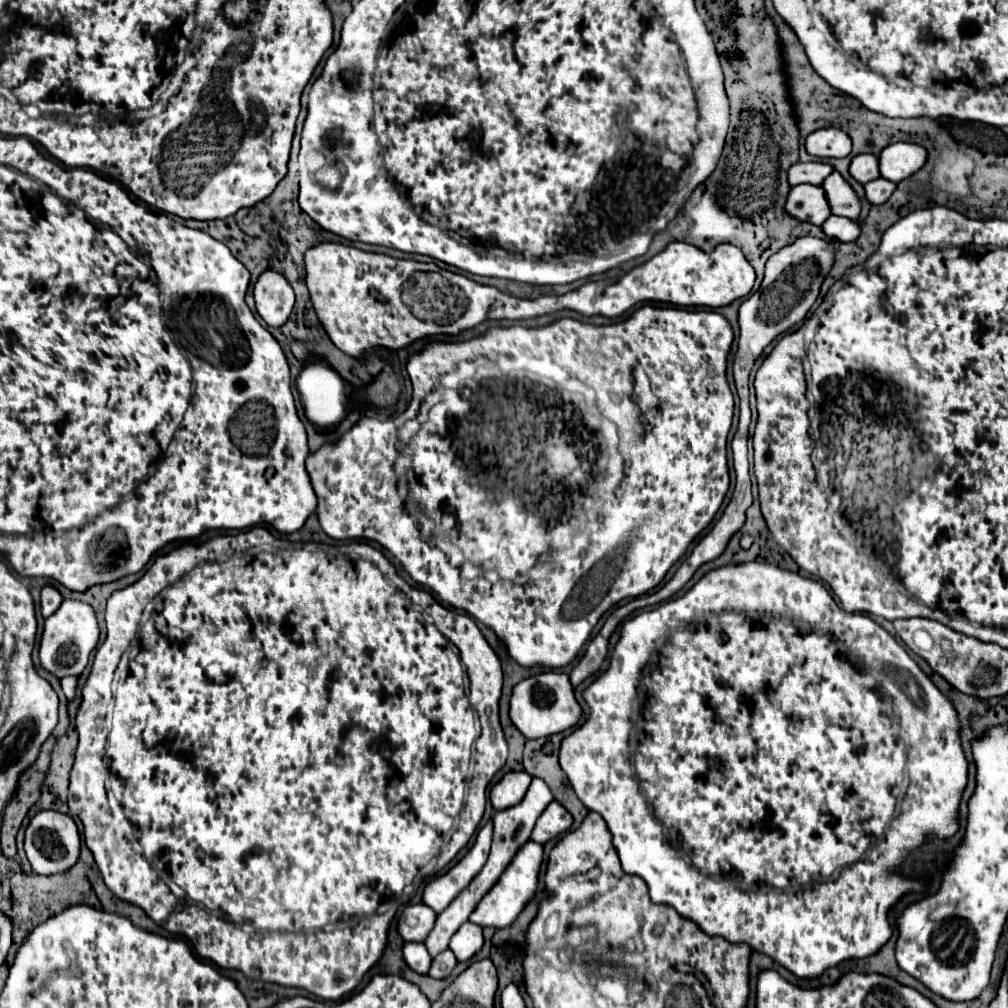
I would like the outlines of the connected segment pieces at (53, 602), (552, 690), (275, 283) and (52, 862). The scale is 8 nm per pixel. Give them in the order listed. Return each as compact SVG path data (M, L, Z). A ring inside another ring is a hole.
M44 586L44 588L42 588L42 598L40 598L42 614L44 614L44 616L54 614L54 612L60 608L62 600L64 600L64 598L62 598L62 594L60 594L54 586Z
M542 672L514 686L512 700L510 700L510 718L526 738L542 738L542 736L566 732L568 728L580 722L582 714L584 710L576 700L576 692L570 682L570 676L564 672Z
M266 270L258 278L258 282L254 284L254 298L258 314L272 328L280 328L288 320L296 302L292 284L284 274L274 270Z
M42 810L30 820L30 824L26 828L24 850L26 850L28 862L32 864L32 870L36 874L42 874L42 876L64 874L80 860L80 832L78 832L72 816L54 812L54 810Z

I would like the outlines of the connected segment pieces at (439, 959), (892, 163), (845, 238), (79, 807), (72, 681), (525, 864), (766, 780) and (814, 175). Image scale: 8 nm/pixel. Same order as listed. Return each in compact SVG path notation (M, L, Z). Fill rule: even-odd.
M444 950L440 956L436 956L432 960L432 968L430 968L428 974L432 978L448 978L450 972L456 968L456 964L458 964L458 960L456 960L454 952L452 950Z
M894 142L880 152L880 176L900 182L918 172L928 160L928 152L920 144Z
M830 216L822 224L822 230L830 240L838 240L838 242L852 242L856 240L856 236L860 236L860 224L844 216Z
M256 526L238 534L240 536L220 534L202 544L186 542L170 550L166 556L158 556L138 582L116 590L108 598L108 636L96 652L92 672L86 686L82 688L82 706L76 714L76 730L80 734L80 740L70 776L68 808L84 824L86 846L92 850L106 886L120 900L140 906L158 926L166 928L172 936L188 938L200 958L210 960L224 970L238 970L252 980L304 988L322 1000L340 1000L344 994L350 994L362 982L366 972L382 958L388 944L390 922L398 911L392 910L393 902L399 902L399 907L407 904L428 876L442 870L468 844L478 822L482 820L486 788L494 774L506 764L508 756L506 736L498 718L498 702L502 696L502 666L498 656L490 652L488 642L484 640L482 632L476 628L470 616L456 614L444 608L424 590L418 592L419 588L404 582L396 574L395 567L382 552L365 541L355 540L344 545L298 542L294 548L288 548L290 542L272 536L270 528ZM416 606L426 610L426 614L430 614L432 618L446 618L446 638L450 638L454 644L446 640L444 634L436 628L436 624L432 624L428 616ZM128 646L130 654L126 672L118 676L112 690L114 670ZM456 646L460 650L460 658L468 668L468 676L472 676L472 702L464 690L464 666L458 660ZM112 694L114 710L112 730L108 736L104 728L104 716ZM130 828L134 840L138 840L138 844L142 846L142 852L134 850L128 838ZM168 880L182 888L192 900L192 904L186 904L184 900L174 896L174 892L166 884Z
M68 676L68 678L62 678L62 688L64 688L66 698L68 698L68 700L74 700L76 690L78 690L78 676Z
M538 842L524 844L524 848L520 848L520 852L516 854L516 860L512 860L512 864L504 870L504 876L500 876L500 880L494 884L488 896L480 900L476 912L472 912L470 916L470 922L478 926L490 926L496 930L510 926L538 892L538 874L542 868L542 860L544 860L544 848Z
M762 562L722 566L718 570L704 574L684 596L664 602L656 610L640 612L638 616L626 620L622 624L620 642L616 644L614 652L610 654L608 670L604 674L600 674L600 678L596 678L584 690L584 698L590 706L588 720L562 740L560 766L566 772L572 788L574 788L576 796L582 800L582 804L588 806L588 810L598 812L606 820L606 824L614 836L614 844L616 844L624 872L642 876L650 888L650 898L654 902L674 906L682 916L694 920L706 934L722 936L728 942L746 942L750 948L768 954L770 958L774 958L778 964L782 964L784 968L788 968L790 972L794 972L800 978L814 978L814 976L820 976L826 968L836 966L842 960L866 958L866 956L878 952L892 936L892 926L886 918L886 912L890 910L890 906L894 906L896 900L906 892L912 892L912 890L922 892L924 890L922 882L906 880L900 876L900 866L902 866L904 858L910 854L910 850L922 846L930 834L936 838L948 838L958 830L956 814L958 814L960 794L968 780L968 762L966 762L966 756L960 746L960 738L958 738L960 724L958 724L956 710L952 708L952 704L942 696L942 692L920 670L920 666L908 656L908 652L880 624L876 624L874 620L870 620L864 614L842 612L842 608L834 602L832 594L822 584L818 584L816 580L810 580L810 578L802 578L794 572L782 570L778 566L762 564ZM706 614L720 614L720 616L708 616L708 620L696 620L698 616L706 616ZM670 632L672 632L672 640L660 640L660 652L656 652L656 640L662 636L668 638ZM646 662L656 664L658 674L654 674L654 678L648 678L646 702L642 704L644 710L640 708L642 716L636 718L638 720L636 728L640 728L638 730L638 750L636 750L636 770L642 772L640 788L644 788L646 798L650 800L650 806L638 788L638 778L632 772L632 764L630 764L630 761L633 761L630 752L631 746L634 746L634 731L636 730L634 722L632 722L632 715L640 714L638 713L636 686L642 678L642 670L644 670ZM904 766L908 768L910 786L908 786L908 794L902 800L900 814L894 816L896 800L892 796L892 788L902 782ZM656 818L660 820L660 824L668 824L668 828L676 828L676 836L680 836L680 854L676 848L672 848L666 842L662 826L658 824ZM882 822L884 822L884 826L888 822L890 824L886 828L884 838L876 840L876 834L880 832ZM746 884L760 884L760 888L756 892L740 890Z
M798 162L788 170L790 186L796 184L822 184L828 174L834 172L834 166L828 162Z

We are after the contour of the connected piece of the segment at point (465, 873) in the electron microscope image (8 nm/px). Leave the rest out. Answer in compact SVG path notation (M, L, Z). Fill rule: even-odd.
M492 820L482 826L482 830L476 836L474 846L468 850L468 854L452 866L446 874L440 878L432 880L424 888L424 904L434 908L436 912L444 912L452 900L472 882L472 878L484 868L488 852L490 852L490 842L492 842Z

